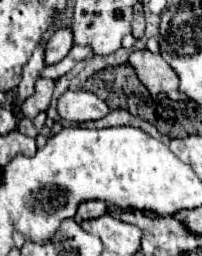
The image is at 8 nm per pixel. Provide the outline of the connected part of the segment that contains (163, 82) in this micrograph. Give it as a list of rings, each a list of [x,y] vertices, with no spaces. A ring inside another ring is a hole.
[[[148,49],[132,51],[128,65],[136,71],[138,79],[152,95],[164,93],[174,101],[186,101],[186,95],[178,91],[178,75],[170,69],[170,65],[166,65],[160,53],[150,53]]]

